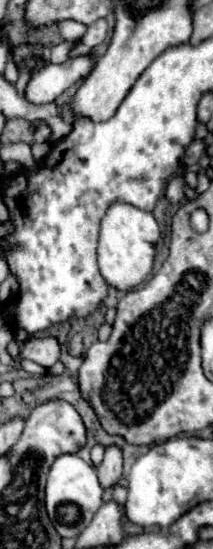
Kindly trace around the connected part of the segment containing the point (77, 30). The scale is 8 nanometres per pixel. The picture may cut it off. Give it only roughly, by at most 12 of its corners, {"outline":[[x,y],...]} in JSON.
{"outline":[[64,21],[60,35],[66,41],[82,41],[86,27],[76,21]]}

